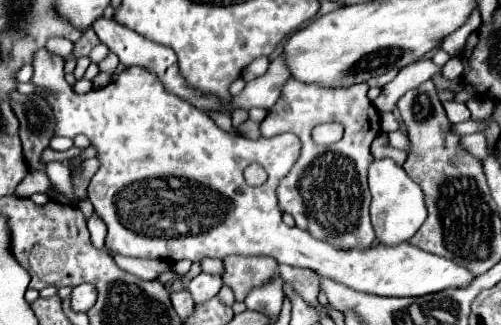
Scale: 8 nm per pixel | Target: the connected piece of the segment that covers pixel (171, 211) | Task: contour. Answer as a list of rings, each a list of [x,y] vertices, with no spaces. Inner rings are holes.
[[[40,49],[34,53],[32,65],[32,83],[40,89],[36,95],[46,99],[54,111],[54,135],[70,139],[86,135],[90,139],[90,145],[96,149],[100,167],[92,177],[88,197],[94,205],[94,211],[98,211],[108,227],[106,247],[120,255],[164,259],[168,263],[176,263],[182,259],[200,261],[202,257],[224,259],[228,255],[266,255],[272,257],[278,265],[286,263],[292,267],[308,267],[318,275],[330,277],[354,291],[382,297],[422,297],[444,289],[462,289],[474,281],[474,275],[468,273],[468,269],[440,255],[424,253],[422,249],[416,249],[408,243],[400,243],[396,247],[378,245],[362,251],[340,251],[324,241],[314,239],[308,231],[282,225],[276,187],[300,155],[300,139],[292,133],[276,135],[270,139],[248,139],[240,133],[228,133],[220,129],[204,111],[192,107],[172,93],[166,93],[162,83],[150,71],[140,67],[128,67],[122,73],[114,75],[114,81],[110,81],[106,87],[78,95],[64,79],[64,59],[60,55]],[[250,163],[260,163],[268,171],[268,181],[264,185],[246,185],[242,173]]]

